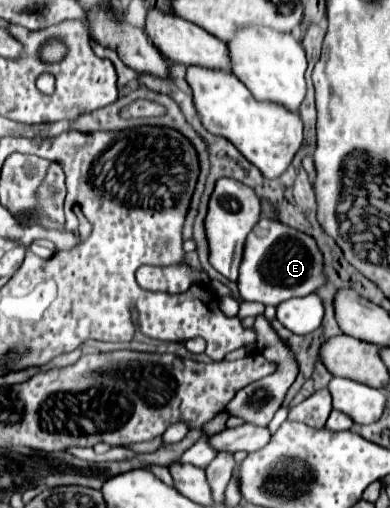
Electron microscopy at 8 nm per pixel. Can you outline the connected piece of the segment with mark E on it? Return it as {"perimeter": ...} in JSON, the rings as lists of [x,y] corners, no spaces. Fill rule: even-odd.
{"perimeter":[[[263,217],[251,231],[239,269],[239,293],[245,301],[259,301],[277,307],[291,297],[305,297],[327,283],[323,253],[307,233]]]}

